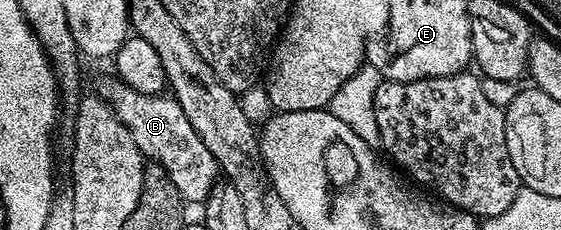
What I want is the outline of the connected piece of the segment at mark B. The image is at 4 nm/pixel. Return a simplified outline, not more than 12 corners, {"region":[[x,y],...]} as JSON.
{"region":[[99,81],[148,162],[184,202],[202,203],[220,176],[213,151],[171,95]]}

